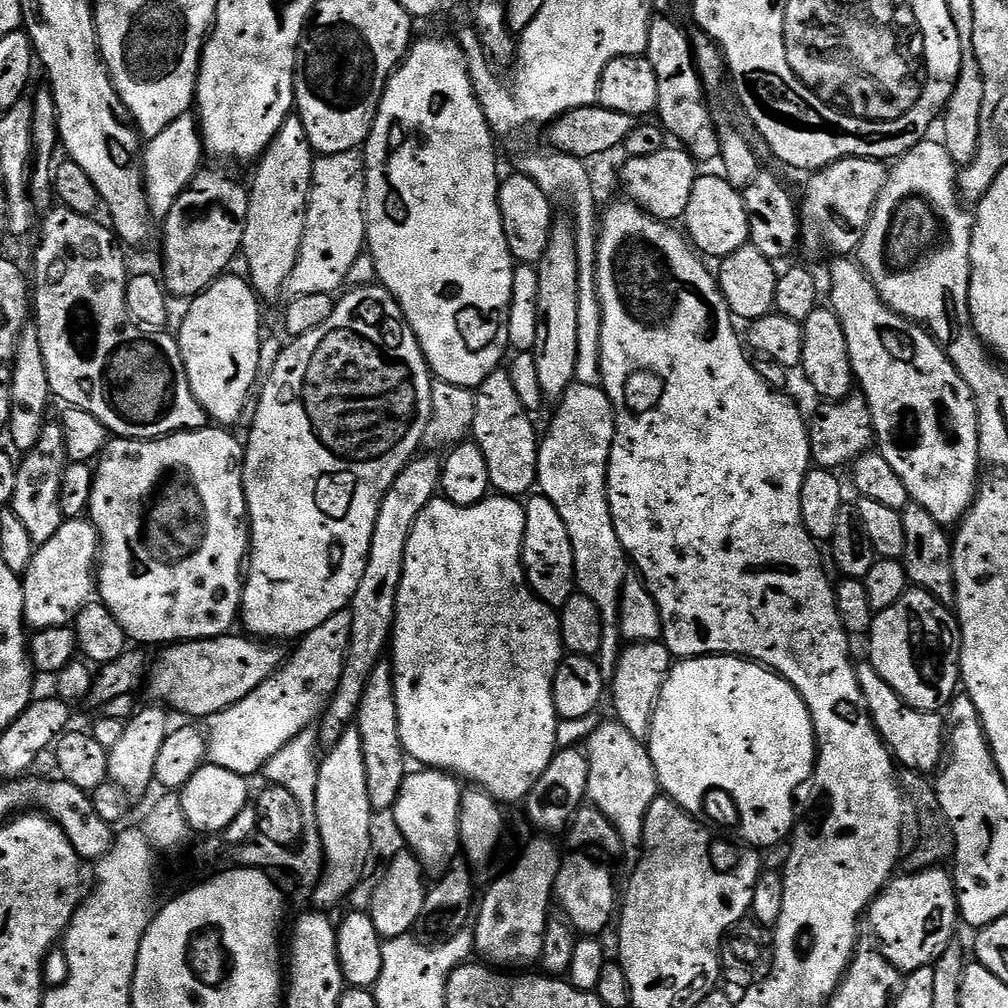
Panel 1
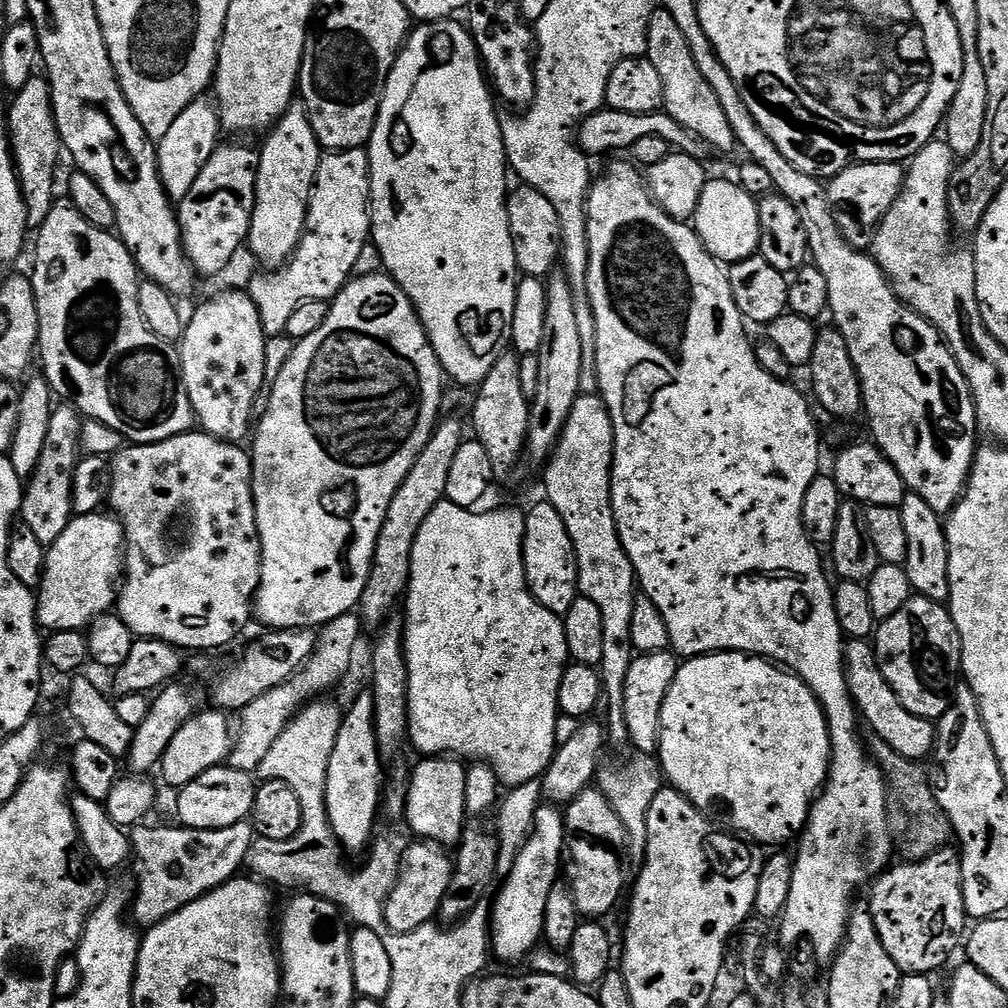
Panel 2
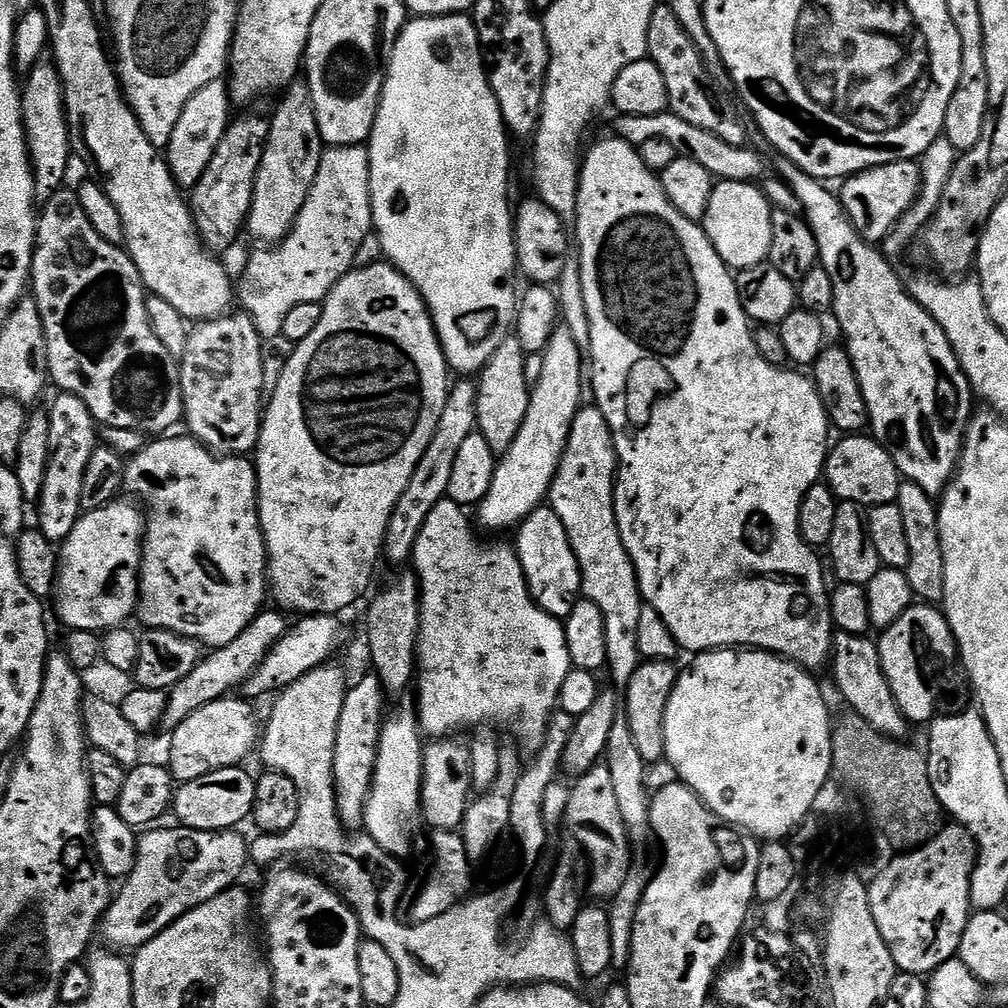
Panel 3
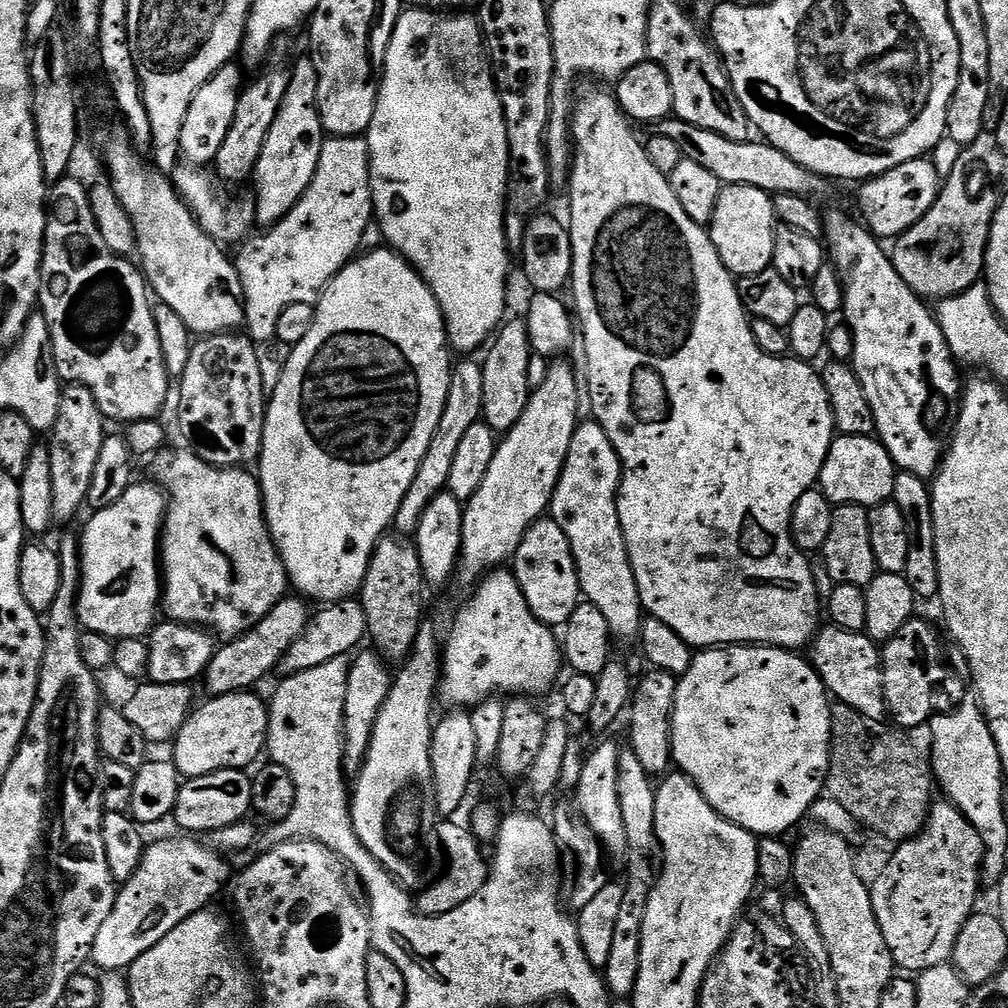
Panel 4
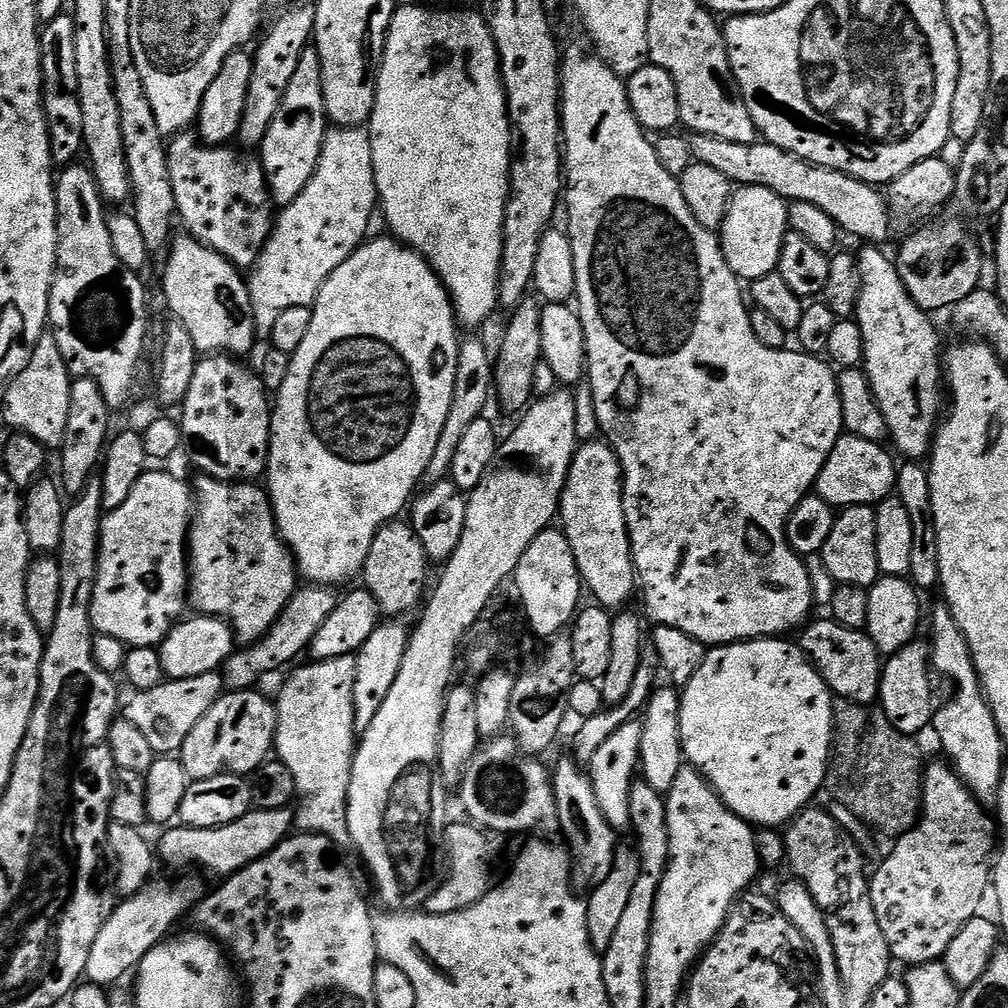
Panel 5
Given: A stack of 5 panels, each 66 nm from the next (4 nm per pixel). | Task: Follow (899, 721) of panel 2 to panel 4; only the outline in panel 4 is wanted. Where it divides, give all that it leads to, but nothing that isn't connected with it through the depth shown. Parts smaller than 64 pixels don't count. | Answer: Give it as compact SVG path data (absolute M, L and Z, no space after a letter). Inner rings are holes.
M835 626L821 627L810 645L810 663L824 683L833 701L866 714L866 718L884 720L888 703L884 700L884 662L877 641L864 632L851 632Z

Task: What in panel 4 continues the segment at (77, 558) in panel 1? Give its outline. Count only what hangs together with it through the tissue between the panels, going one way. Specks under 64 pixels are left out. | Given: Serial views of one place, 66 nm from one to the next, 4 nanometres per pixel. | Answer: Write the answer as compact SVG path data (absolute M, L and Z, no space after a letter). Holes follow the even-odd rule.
M134 482L126 490L126 494L122 494L122 498L118 498L118 502L114 502L114 506L97 508L91 513L92 517L89 518L88 525L84 528L84 534L80 534L78 538L80 546L80 594L76 597L76 613L80 619L80 626L83 631L97 632L107 636L113 642L138 640L147 637L151 633L158 620L156 612L158 616L162 608L162 560L158 553L162 548L164 513L168 510L168 501L167 495L155 483L140 484L140 482Z

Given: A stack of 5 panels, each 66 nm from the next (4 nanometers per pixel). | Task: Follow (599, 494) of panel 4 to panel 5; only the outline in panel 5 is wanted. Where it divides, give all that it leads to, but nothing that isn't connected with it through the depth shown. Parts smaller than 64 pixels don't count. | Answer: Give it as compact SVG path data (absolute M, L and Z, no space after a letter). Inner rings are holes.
M597 438L581 443L572 455L572 465L566 478L564 493L560 499L558 513L564 537L570 542L570 550L574 550L574 562L578 562L580 579L583 587L592 591L597 605L609 610L620 610L638 588L636 564L632 561L632 547L626 526L624 513L624 467L616 457L611 444Z

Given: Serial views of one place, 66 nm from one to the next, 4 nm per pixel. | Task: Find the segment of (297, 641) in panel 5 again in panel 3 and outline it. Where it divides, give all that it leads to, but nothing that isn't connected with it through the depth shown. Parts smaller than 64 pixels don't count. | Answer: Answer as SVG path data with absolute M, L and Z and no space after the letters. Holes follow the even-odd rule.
M265 610L254 622L250 622L250 626L246 626L246 630L242 630L242 634L238 634L238 638L234 638L234 642L209 651L196 668L167 693L168 705L164 711L163 727L168 730L176 728L183 720L190 718L194 710L215 700L225 699L229 694L235 693L232 692L235 688L237 691L243 686L252 677L254 670L258 670L260 663L268 657L272 647L288 631L290 624L284 619L286 616L283 611Z

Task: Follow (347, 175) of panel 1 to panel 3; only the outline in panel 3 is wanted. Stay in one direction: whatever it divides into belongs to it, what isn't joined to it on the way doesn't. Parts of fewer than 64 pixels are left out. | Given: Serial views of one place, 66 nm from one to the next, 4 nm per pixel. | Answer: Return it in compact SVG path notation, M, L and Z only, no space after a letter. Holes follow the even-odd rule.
M351 144L350 146L328 146L320 153L320 165L318 166L318 174L314 174L314 186L310 186L310 194L306 198L306 202L302 206L302 210L298 214L298 218L292 223L292 229L288 231L288 235L275 245L272 256L272 289L268 292L268 256L264 252L256 252L244 264L244 273L241 274L240 280L238 276L238 304L241 309L252 319L254 326L258 330L261 341L268 340L279 341L282 337L282 322L284 316L290 314L290 310L294 310L294 306L302 306L303 304L320 304L327 300L329 294L334 290L334 286L346 275L351 272L354 267L354 254L358 254L358 246L362 246L362 242L373 231L372 227L372 191L370 190L370 158L368 157L368 149L364 144Z

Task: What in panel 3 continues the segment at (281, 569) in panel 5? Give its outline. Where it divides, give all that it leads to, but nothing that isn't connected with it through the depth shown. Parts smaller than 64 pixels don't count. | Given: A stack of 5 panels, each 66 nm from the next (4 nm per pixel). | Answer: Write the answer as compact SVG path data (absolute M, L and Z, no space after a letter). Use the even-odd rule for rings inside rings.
M177 434L169 435L167 438L156 438L153 442L145 443L144 449L138 454L127 457L126 463L124 465L124 486L123 491L125 493L129 492L132 497L135 498L142 505L143 511L146 513L146 519L144 522L144 543L142 545L142 551L140 553L140 599L138 601L138 620L141 620L145 625L145 629L151 630L154 628L161 628L167 632L176 632L180 636L186 637L188 640L194 640L197 644L201 646L207 646L209 649L215 650L226 646L230 642L234 642L234 638L238 638L238 634L242 634L242 630L246 630L246 626L250 626L250 622L254 622L257 616L261 612L265 611L266 604L264 604L264 599L267 601L270 596L270 581L268 579L268 547L264 541L264 531L260 525L260 501L256 498L256 469L254 467L253 461L251 459L245 458L243 456L222 456L219 457L214 452L209 452L207 448L198 440L189 438L187 435L176 436Z

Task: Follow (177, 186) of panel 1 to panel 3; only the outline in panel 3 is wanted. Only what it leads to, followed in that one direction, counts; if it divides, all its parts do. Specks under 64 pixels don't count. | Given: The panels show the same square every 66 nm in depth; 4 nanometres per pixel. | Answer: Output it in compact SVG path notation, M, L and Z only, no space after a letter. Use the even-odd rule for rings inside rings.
M223 79L210 82L186 102L186 110L182 110L182 118L178 118L178 126L174 126L174 134L170 134L170 142L166 149L166 163L181 189L191 190L206 174L210 166L210 158L214 158L214 150L218 150L218 142L222 142L224 131L230 123L230 97L228 86Z

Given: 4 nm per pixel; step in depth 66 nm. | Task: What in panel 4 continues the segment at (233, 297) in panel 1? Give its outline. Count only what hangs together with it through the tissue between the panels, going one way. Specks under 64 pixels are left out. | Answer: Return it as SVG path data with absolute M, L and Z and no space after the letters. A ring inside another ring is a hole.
M221 334L197 339L190 362L178 378L180 432L189 449L215 468L244 468L260 459L266 388L260 373L257 345L244 334Z

